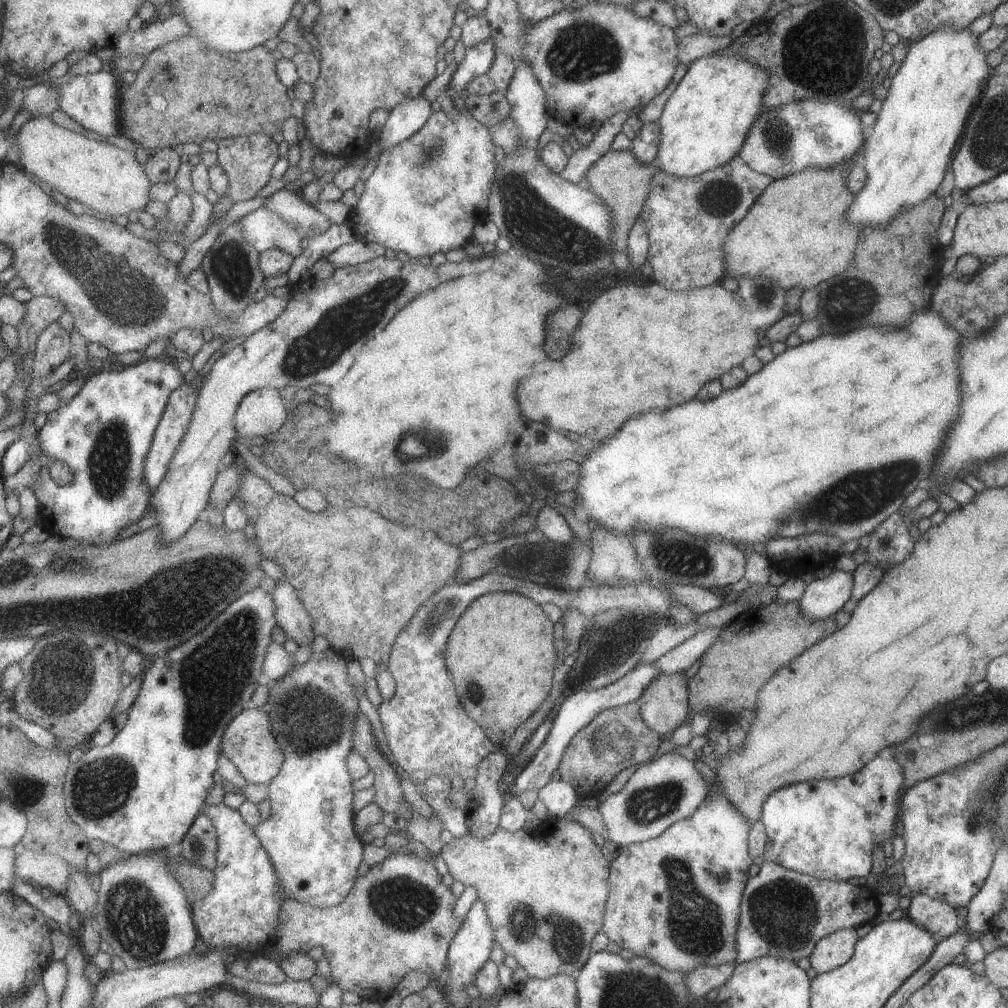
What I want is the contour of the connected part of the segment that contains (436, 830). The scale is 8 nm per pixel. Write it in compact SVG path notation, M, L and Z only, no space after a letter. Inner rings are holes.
M416 813L414 820L410 821L407 836L410 840L423 842L430 852L432 852L432 858L430 860L436 860L438 857L442 857L444 852L444 840L442 840L442 832L446 830L444 819L438 814L432 816L432 818L426 818L423 814Z

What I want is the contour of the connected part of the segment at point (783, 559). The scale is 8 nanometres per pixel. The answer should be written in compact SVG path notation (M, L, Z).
M816 532L796 538L772 538L762 548L773 571L800 576L806 570L832 564L843 545L838 536Z

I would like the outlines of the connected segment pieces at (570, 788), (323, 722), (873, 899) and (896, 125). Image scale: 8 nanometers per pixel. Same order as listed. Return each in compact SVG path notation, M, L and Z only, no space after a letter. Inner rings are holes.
M562 778L541 788L540 799L545 803L552 816L567 817L572 810L580 807L581 794L574 784L566 782Z
M316 653L308 664L298 664L286 678L270 684L272 694L268 702L271 710L268 714L284 748L286 762L280 776L271 784L274 816L254 827L254 830L276 865L284 901L300 900L322 908L340 906L346 902L361 877L360 868L365 862L367 845L357 829L357 790L348 766L348 758L355 750L354 734L360 712L360 698L352 679L347 657L339 653L337 657L335 654L326 656Z
M765 860L756 876L749 877L743 892L741 915L736 928L736 963L745 963L760 957L777 957L797 962L810 956L816 943L825 936L849 928L857 928L880 914L878 894L868 887L857 887L848 881L818 880L807 874L794 872L775 862Z
M942 28L911 43L906 60L893 76L882 110L868 131L861 153L862 165L868 174L866 186L854 196L852 206L846 212L846 222L858 226L886 226L904 208L918 204L931 194L935 194L946 170L952 167L953 156L963 137L974 105L980 100L993 68L987 63L988 53L978 48L978 36L972 30L962 28Z

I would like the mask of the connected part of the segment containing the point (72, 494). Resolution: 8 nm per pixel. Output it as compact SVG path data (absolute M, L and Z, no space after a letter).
M144 358L137 365L126 366L116 371L112 365L94 375L84 390L70 404L50 413L40 433L44 450L56 460L64 462L74 472L72 484L61 485L51 472L44 468L42 480L33 492L38 498L38 513L41 523L53 534L63 536L67 541L88 546L104 546L122 540L122 534L132 524L141 524L153 509L154 489L146 480L146 460L152 452L156 433L172 398L172 394L186 384L184 374L176 364L157 358Z

